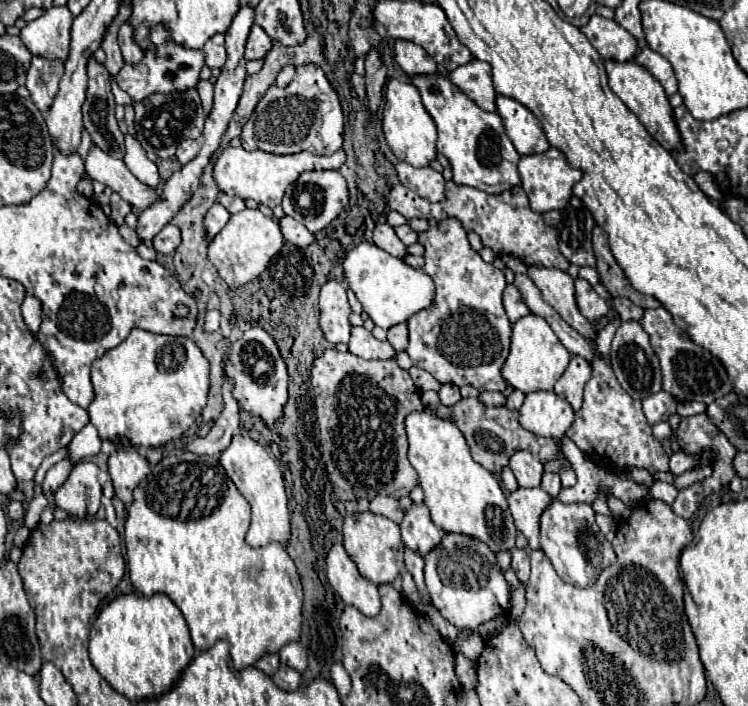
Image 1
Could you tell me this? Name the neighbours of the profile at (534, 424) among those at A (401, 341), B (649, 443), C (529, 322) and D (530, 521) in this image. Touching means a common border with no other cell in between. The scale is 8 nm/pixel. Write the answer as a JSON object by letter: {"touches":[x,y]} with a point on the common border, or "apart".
{"A":"apart","B":{"touches":[571,423]},"C":{"touches":[539,391]},"D":"apart"}

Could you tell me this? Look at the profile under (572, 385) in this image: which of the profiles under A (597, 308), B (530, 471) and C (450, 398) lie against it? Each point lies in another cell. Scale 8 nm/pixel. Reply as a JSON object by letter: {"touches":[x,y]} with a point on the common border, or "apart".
{"A":"apart","B":"apart","C":"apart"}

